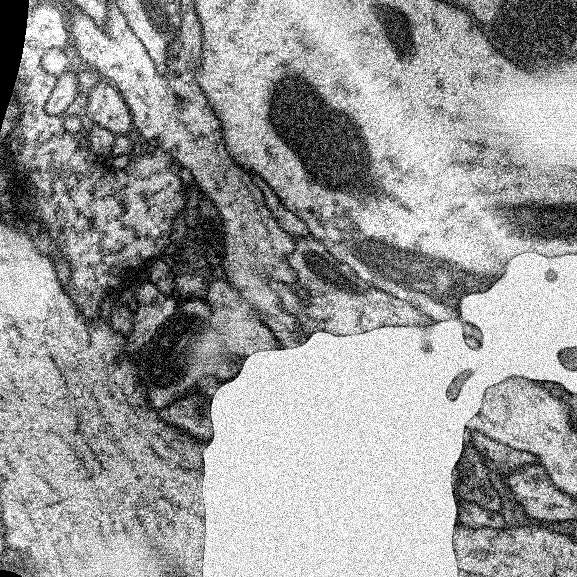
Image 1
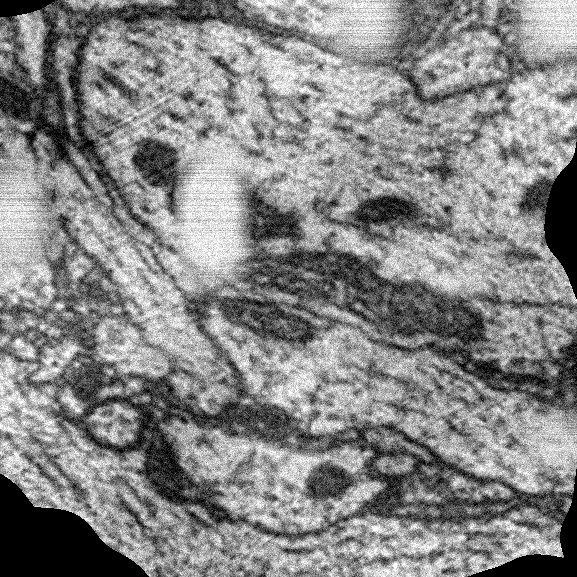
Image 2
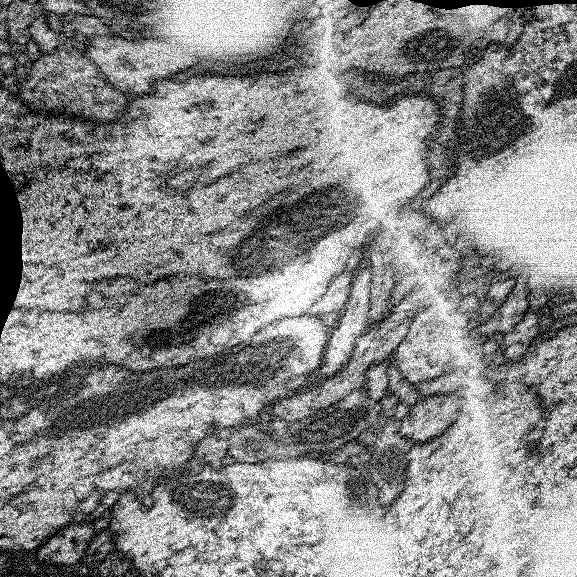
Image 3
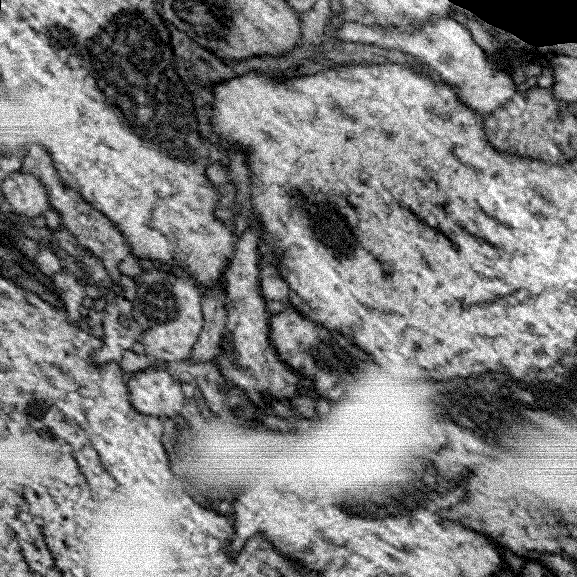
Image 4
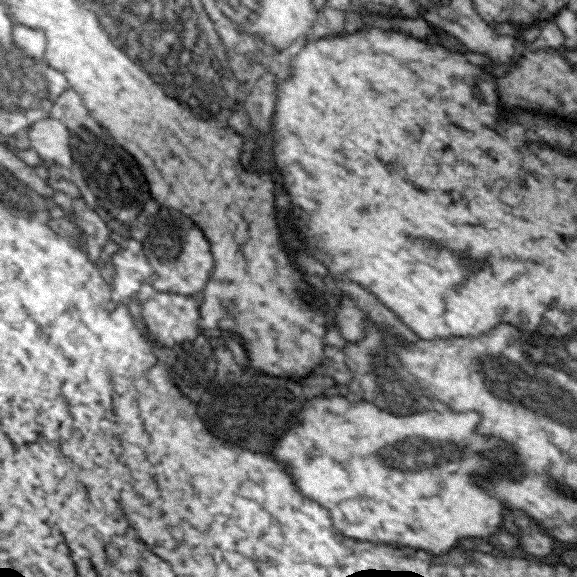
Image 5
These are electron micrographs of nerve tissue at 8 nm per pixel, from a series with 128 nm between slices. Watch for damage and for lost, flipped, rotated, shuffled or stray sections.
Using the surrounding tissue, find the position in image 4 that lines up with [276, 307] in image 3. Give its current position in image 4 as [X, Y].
[317, 291]

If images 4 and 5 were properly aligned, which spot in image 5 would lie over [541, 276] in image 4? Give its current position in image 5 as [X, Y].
[571, 226]

